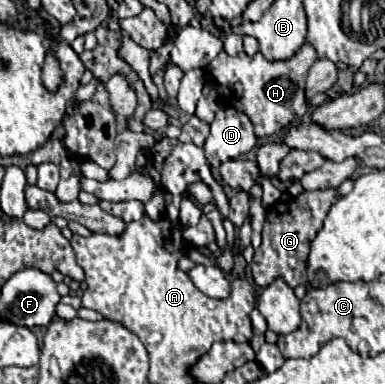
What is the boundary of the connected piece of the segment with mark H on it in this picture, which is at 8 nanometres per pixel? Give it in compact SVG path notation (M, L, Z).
M306 42L292 58L288 60L266 60L262 52L248 56L246 52L240 52L238 56L228 56L226 52L220 52L210 64L208 64L208 78L220 86L220 100L226 106L242 110L254 124L254 132L258 138L270 136L286 128L288 124L300 120L306 110L308 102L304 96L304 82L310 66L318 60L316 50Z

